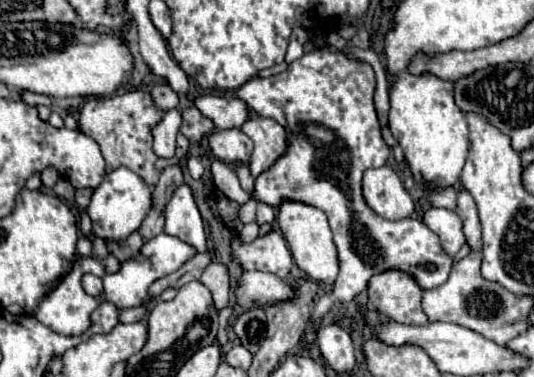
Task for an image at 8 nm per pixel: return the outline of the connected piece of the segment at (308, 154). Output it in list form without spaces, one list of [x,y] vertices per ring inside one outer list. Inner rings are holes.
[[[318,50],[318,52],[308,52],[302,58],[294,60],[292,64],[288,64],[288,68],[282,74],[270,78],[252,78],[250,82],[234,90],[234,94],[250,106],[250,110],[254,110],[264,118],[272,118],[280,122],[288,134],[286,154],[270,170],[262,172],[256,178],[252,198],[262,200],[270,206],[280,206],[282,200],[298,200],[326,212],[334,234],[334,244],[338,248],[338,260],[340,260],[340,272],[334,282],[332,294],[340,302],[354,300],[366,288],[368,280],[374,274],[384,272],[388,268],[410,272],[422,290],[430,290],[444,284],[454,266],[454,258],[442,250],[440,238],[420,218],[412,216],[412,218],[402,218],[398,222],[390,222],[378,216],[364,202],[360,190],[362,172],[368,168],[384,166],[390,158],[390,148],[382,138],[376,108],[372,102],[374,88],[376,88],[376,78],[370,64],[350,60],[342,52]]]

